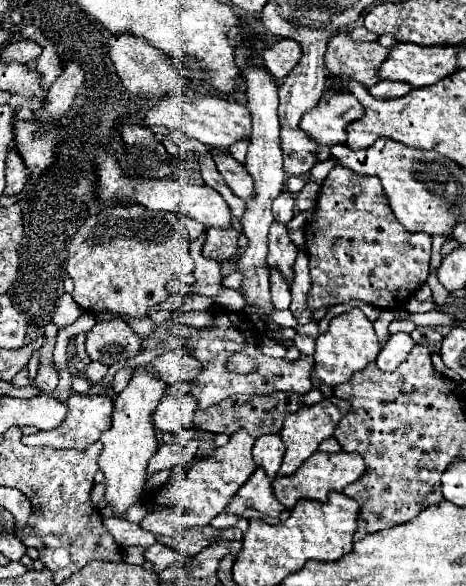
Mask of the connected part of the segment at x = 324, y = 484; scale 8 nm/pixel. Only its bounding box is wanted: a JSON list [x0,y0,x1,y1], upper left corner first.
[272,450,364,510]

